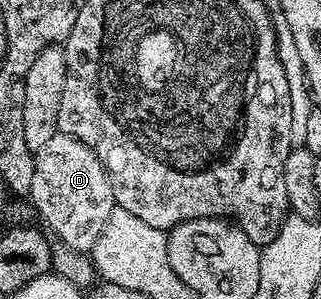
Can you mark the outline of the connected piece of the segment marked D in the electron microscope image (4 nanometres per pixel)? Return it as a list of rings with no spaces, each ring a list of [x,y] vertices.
[[[58,132],[42,139],[34,156],[35,167],[29,201],[43,217],[42,225],[52,235],[55,233],[66,249],[91,252],[97,238],[101,236],[105,220],[116,209],[111,181],[101,160],[97,160],[95,153],[85,144],[81,144],[81,140]]]

